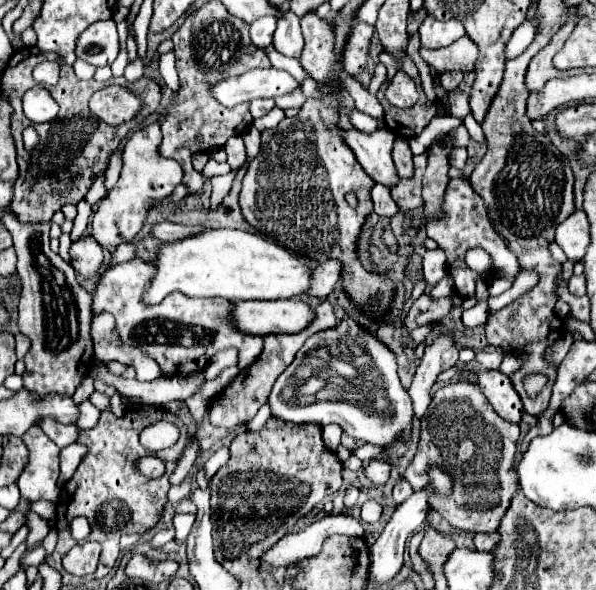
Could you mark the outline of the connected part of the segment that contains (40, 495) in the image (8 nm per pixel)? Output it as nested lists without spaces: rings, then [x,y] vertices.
[[[33,425],[23,441],[29,449],[29,463],[17,480],[21,496],[31,501],[59,501],[57,480],[60,473],[60,448],[49,441],[49,437]]]

